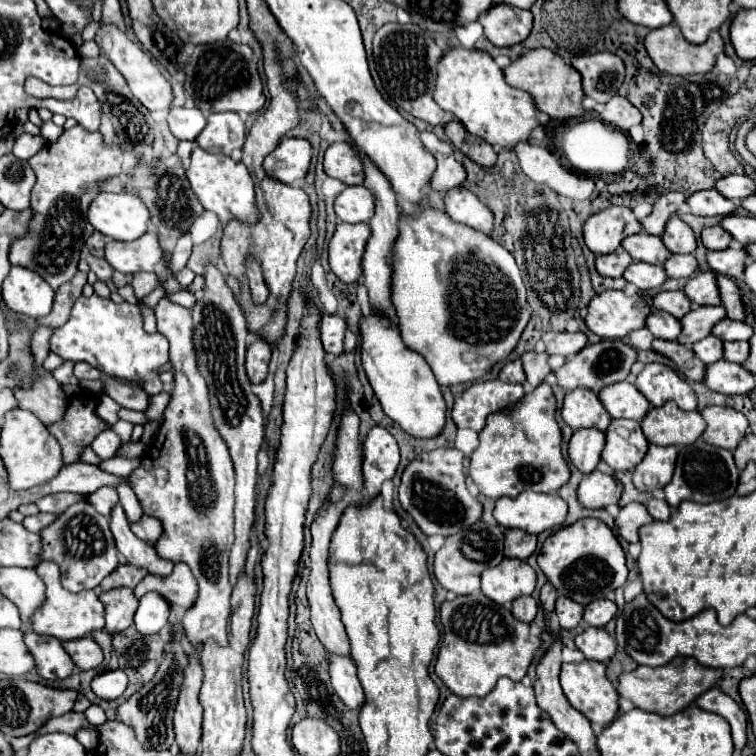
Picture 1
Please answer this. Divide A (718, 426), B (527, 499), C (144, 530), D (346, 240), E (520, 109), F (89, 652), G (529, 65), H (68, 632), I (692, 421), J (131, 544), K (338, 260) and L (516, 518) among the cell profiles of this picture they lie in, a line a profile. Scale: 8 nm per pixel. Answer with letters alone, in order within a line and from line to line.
A
B L
C
D K
E
F
G
H
I
J

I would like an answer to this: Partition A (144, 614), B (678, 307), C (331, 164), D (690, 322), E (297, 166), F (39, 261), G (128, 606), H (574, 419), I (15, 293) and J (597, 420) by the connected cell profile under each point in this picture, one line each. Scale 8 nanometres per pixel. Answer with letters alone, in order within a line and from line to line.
A
B
C
D
E
F
G
H J
I

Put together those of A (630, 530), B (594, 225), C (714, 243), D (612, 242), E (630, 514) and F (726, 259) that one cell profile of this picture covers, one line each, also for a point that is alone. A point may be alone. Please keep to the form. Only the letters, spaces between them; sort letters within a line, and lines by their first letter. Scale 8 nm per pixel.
A E
B D
C
F

